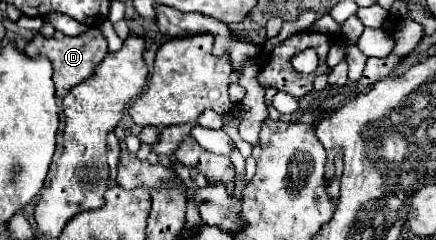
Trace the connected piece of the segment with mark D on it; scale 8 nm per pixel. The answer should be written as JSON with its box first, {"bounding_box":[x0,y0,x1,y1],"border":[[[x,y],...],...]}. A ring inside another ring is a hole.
{"bounding_box":[25,28,107,98],"border":[[[91,28],[81,36],[65,36],[63,32],[55,32],[51,38],[45,38],[41,34],[35,34],[31,42],[27,42],[25,46],[25,54],[27,56],[37,56],[37,54],[45,54],[51,58],[53,62],[53,82],[55,82],[55,90],[57,96],[63,98],[73,86],[77,86],[79,82],[87,80],[95,66],[101,62],[101,58],[107,56],[107,40],[103,38],[99,28]]]}

